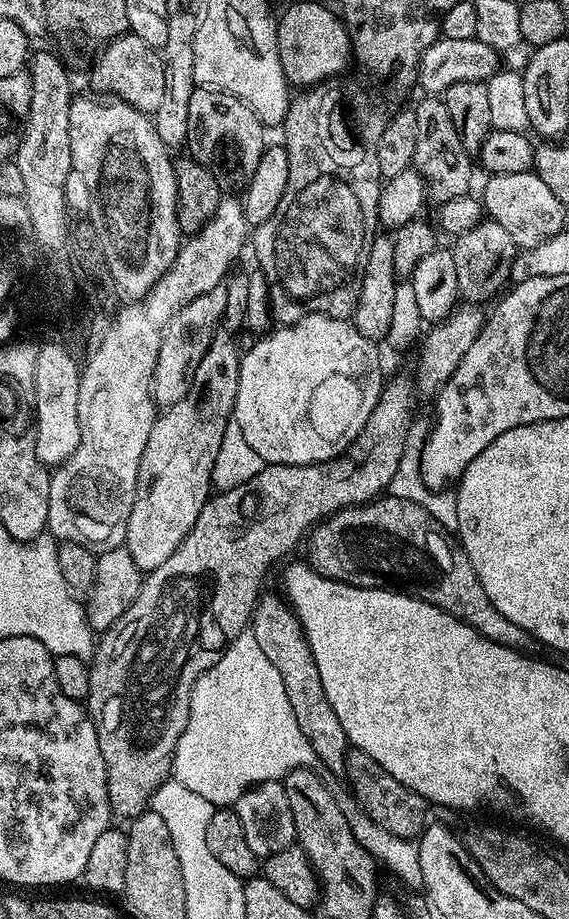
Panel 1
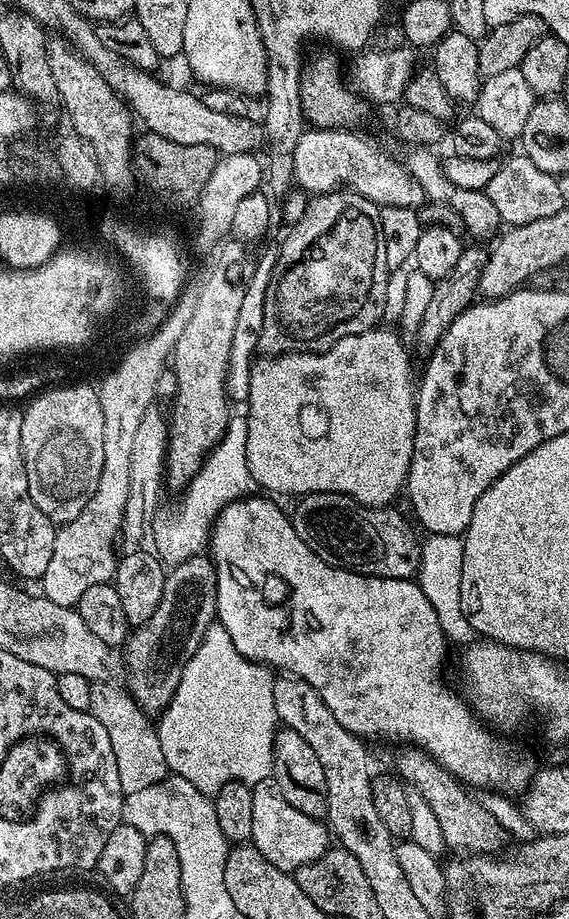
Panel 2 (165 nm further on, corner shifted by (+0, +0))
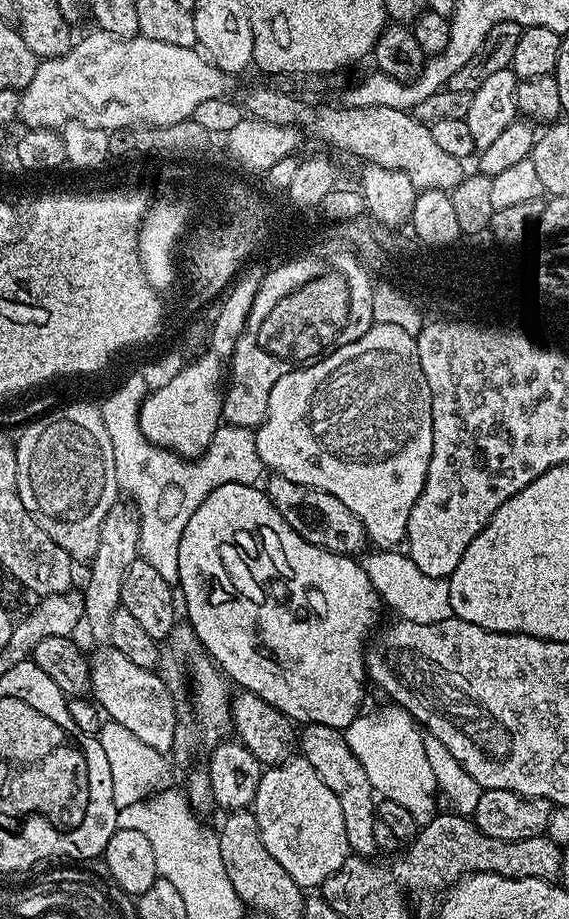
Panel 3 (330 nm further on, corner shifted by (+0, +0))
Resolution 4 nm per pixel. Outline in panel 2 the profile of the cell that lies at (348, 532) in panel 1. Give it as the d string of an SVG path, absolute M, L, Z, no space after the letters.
M311 492L309 496L299 497L295 504L296 509L291 509L290 512L292 528L298 534L298 538L302 538L302 542L306 542L306 546L310 546L310 550L314 550L318 558L322 558L322 562L363 576L411 580L417 575L422 540L421 537L416 537L417 529L408 525L409 517L395 512L395 507L372 508L368 504L360 504L351 496L343 496L337 492Z

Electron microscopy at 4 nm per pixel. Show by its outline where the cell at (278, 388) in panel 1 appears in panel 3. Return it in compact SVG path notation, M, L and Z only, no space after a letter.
M373 323L372 329L362 338L350 342L341 348L333 348L331 352L319 357L315 362L298 366L290 374L282 374L278 382L274 382L274 390L270 390L268 413L264 416L260 427L255 429L258 458L262 458L265 469L269 473L290 478L290 482L302 482L302 486L310 486L322 490L326 494L334 494L342 506L352 511L368 532L369 541L380 550L392 550L396 544L408 534L410 510L414 510L414 502L418 502L418 494L422 494L422 486L426 486L426 470L430 470L430 458L434 450L434 434L432 433L432 395L430 386L426 386L426 374L422 374L422 362L418 362L418 346L416 337L411 336L399 326Z

